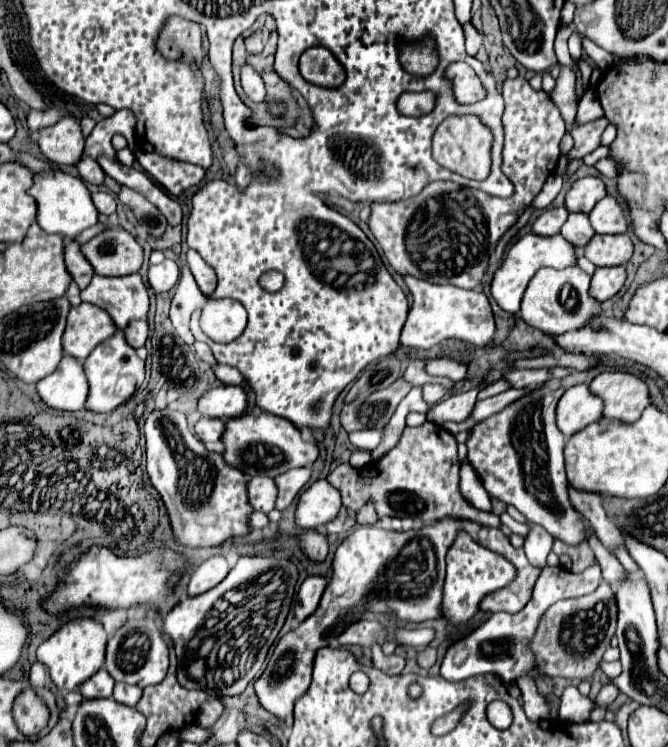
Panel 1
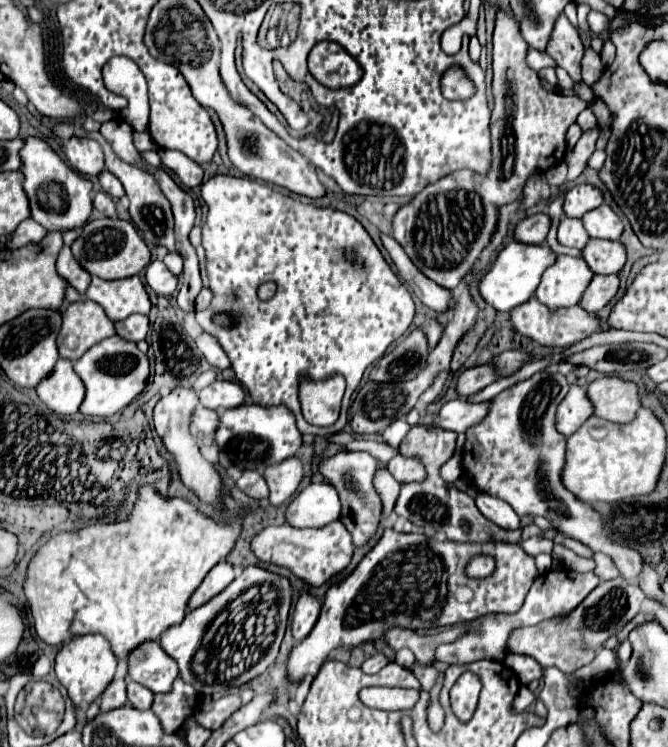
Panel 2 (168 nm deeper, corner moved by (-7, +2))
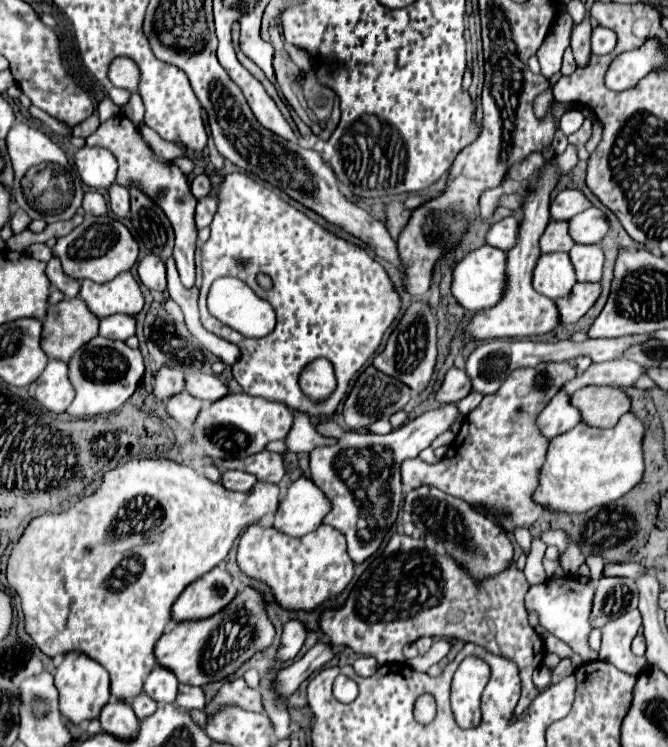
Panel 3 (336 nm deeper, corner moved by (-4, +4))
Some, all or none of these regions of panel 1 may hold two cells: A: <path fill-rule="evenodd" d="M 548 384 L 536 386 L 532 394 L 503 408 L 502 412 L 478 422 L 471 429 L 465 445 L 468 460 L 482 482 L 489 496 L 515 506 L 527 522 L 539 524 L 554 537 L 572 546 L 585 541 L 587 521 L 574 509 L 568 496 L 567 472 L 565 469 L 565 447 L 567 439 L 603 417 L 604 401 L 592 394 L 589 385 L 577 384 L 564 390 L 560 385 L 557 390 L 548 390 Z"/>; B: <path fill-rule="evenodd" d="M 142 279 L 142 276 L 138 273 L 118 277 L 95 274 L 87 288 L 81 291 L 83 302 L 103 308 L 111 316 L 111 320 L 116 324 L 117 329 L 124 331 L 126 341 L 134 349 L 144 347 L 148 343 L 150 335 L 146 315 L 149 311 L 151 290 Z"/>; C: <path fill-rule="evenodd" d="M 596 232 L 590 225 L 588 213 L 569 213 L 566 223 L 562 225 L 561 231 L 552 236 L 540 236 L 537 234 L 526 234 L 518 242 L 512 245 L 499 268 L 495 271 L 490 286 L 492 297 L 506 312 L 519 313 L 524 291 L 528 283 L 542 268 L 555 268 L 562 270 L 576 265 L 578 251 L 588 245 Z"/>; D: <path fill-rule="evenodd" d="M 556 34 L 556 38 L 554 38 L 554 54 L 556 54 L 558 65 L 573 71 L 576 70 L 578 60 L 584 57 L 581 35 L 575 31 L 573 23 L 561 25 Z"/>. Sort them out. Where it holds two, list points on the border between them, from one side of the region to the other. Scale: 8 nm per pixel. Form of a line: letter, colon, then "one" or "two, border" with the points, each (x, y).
A: two, border (565, 390), (557, 403), (555, 424), (566, 439)
B: two, border (145, 319), (134, 319), (122, 330)
C: two, border (558, 233), (571, 241), (578, 249)
D: two, border (574, 30), (567, 40), (567, 47), (569, 55), (577, 63)

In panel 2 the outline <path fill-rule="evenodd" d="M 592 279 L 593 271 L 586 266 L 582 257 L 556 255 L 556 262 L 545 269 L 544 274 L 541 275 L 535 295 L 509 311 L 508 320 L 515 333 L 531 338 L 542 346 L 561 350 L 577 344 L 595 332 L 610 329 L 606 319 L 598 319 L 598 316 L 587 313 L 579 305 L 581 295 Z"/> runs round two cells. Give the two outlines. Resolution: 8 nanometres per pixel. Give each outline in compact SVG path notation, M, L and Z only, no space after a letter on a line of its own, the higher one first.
M556 255L556 262L545 269L535 295L549 309L579 305L583 291L593 279L593 271L581 257Z
M536 296L528 298L526 302L519 304L519 306L514 306L508 313L508 320L511 322L515 333L531 338L542 346L552 347L554 350L571 347L595 332L610 329L606 319L598 319L598 316L587 313L586 310L581 309L581 305L565 309L549 309L548 306L539 302Z

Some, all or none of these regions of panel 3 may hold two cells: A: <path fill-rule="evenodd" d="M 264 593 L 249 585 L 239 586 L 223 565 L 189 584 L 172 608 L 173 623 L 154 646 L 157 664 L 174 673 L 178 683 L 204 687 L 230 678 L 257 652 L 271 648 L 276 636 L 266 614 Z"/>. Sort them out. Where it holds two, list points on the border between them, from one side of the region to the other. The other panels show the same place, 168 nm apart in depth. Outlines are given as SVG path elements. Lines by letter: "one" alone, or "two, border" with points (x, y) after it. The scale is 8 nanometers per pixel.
A: two, border (240, 586), (233, 595), (231, 602), (212, 615), (195, 620), (174, 622)

